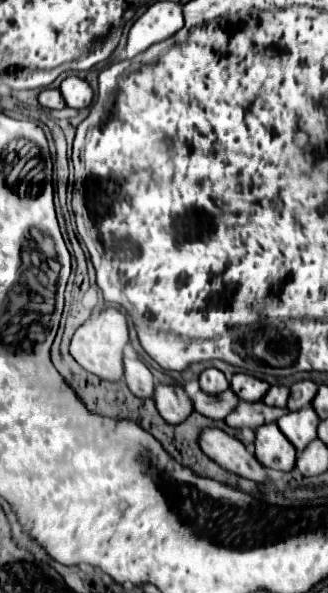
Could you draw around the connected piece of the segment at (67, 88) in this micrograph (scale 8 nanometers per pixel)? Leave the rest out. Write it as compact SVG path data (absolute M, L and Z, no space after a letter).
M67 76L63 82L61 82L61 92L65 96L65 102L71 106L71 108L87 108L93 100L93 90L91 86L87 84L87 80L79 78L79 76Z

